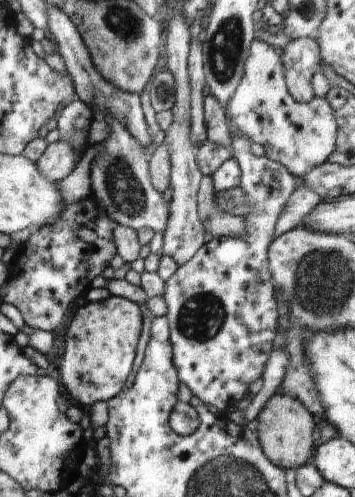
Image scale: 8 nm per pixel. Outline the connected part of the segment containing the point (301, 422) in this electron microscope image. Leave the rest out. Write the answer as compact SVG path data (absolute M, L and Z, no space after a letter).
M278 390L278 393L274 393L268 399L268 403L264 405L257 420L257 431L262 452L273 465L283 470L297 470L312 461L317 446L312 434L314 435L314 428L318 422L314 421L313 415L298 399L288 395L288 391Z

